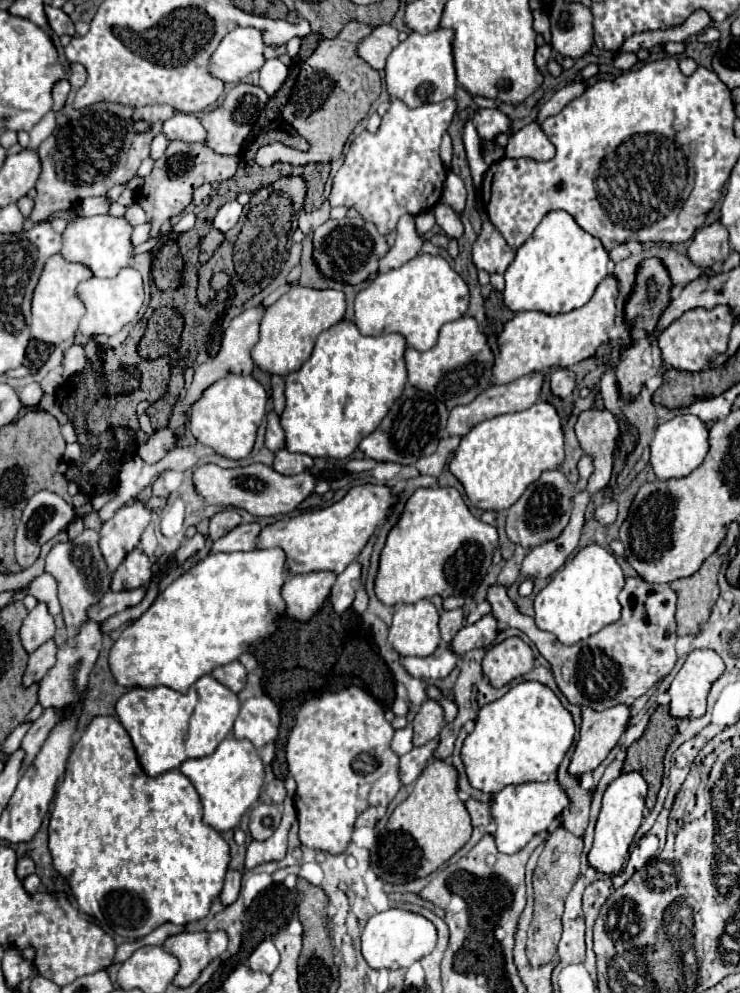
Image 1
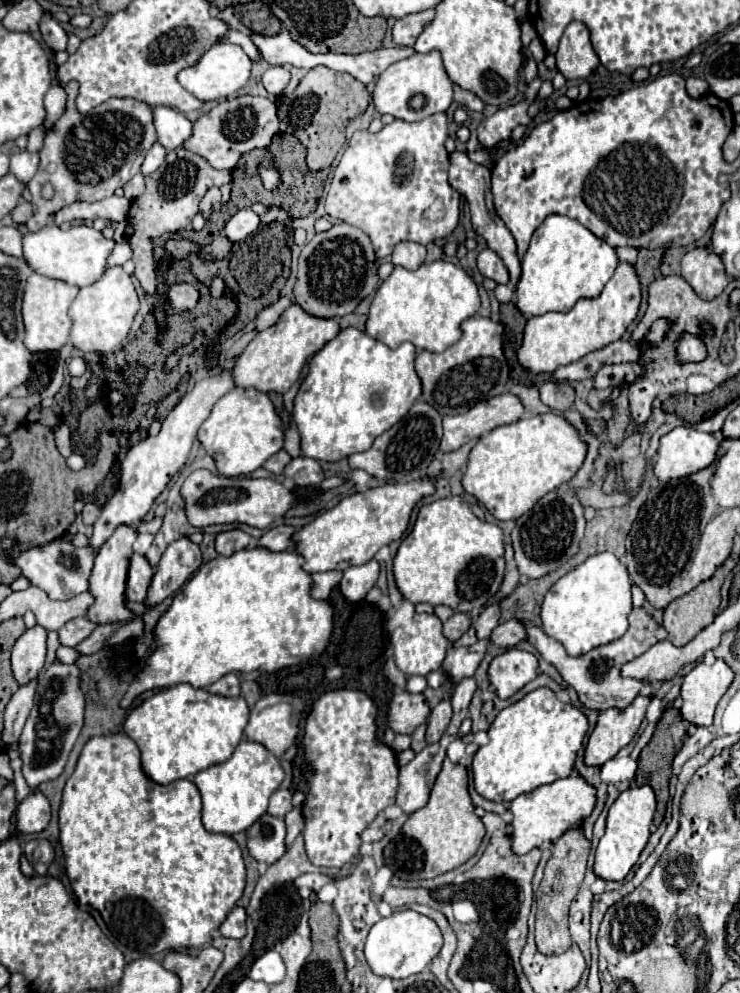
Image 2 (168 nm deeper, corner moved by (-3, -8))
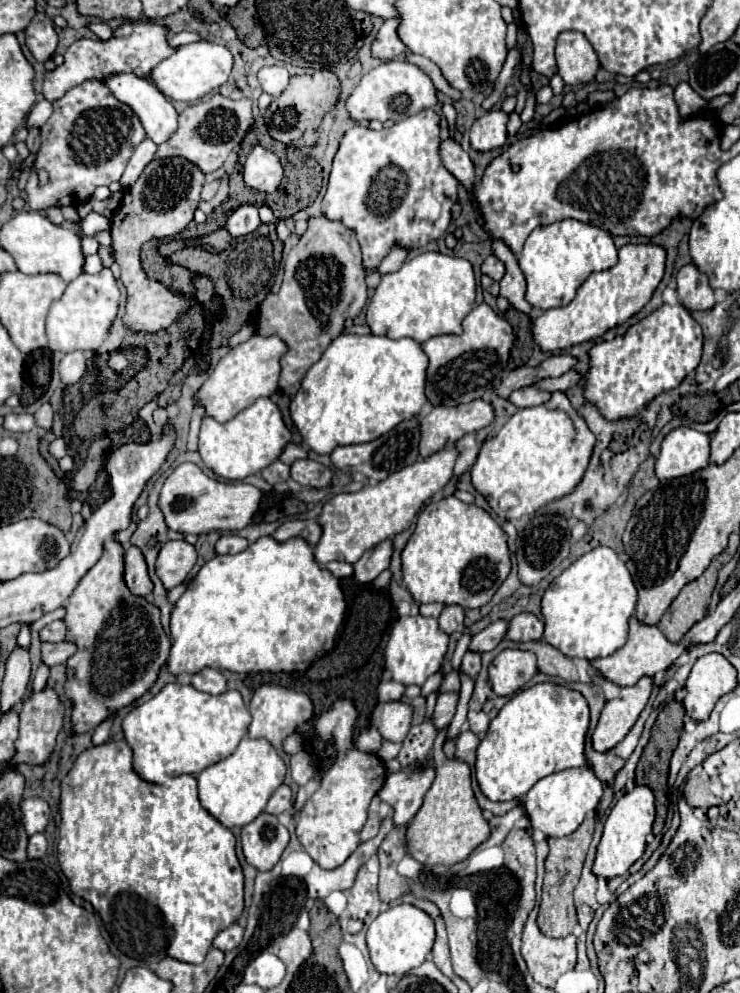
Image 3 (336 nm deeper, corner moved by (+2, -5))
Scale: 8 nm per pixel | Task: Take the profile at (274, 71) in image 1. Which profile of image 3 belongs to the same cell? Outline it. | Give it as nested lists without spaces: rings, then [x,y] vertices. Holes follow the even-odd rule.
[[[263,66],[257,78],[265,92],[269,92],[271,96],[279,96],[287,88],[291,74],[285,66]]]

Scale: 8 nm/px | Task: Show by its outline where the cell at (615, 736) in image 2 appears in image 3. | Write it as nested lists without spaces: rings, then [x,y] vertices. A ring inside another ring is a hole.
[[[641,678],[635,686],[621,688],[619,696],[605,704],[599,716],[599,724],[591,736],[593,748],[597,752],[607,752],[615,748],[627,736],[627,732],[637,722],[641,710],[645,708],[651,688],[651,678]]]

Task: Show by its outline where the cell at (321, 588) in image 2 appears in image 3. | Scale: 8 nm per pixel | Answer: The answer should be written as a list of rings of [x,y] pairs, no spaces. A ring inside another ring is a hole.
[[[329,562],[329,564],[325,564],[323,566],[325,570],[329,570],[335,578],[347,578],[347,576],[351,576],[351,564],[347,564],[347,562]]]

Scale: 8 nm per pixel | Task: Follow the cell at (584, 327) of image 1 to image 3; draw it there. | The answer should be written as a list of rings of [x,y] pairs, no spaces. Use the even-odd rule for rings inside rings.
[[[627,244],[619,248],[619,260],[613,268],[593,272],[577,290],[571,304],[545,310],[533,320],[533,340],[543,352],[567,350],[575,344],[601,338],[611,328],[627,322],[653,296],[665,270],[665,250],[651,244]]]

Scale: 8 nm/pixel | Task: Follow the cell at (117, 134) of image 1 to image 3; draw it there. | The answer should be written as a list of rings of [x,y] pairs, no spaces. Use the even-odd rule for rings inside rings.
[[[87,80],[53,102],[51,118],[41,126],[41,148],[27,180],[27,204],[35,212],[51,206],[79,206],[91,198],[97,186],[119,180],[133,150],[147,138],[137,114],[119,102],[105,82]],[[37,170],[49,172],[49,182],[39,186]]]

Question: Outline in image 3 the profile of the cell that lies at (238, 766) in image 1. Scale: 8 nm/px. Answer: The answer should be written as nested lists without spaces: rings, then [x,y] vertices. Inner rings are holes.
[[[245,736],[229,758],[211,764],[197,776],[199,802],[223,826],[227,828],[245,826],[263,812],[269,796],[283,784],[285,772],[287,772],[285,762],[267,740],[261,738],[253,740]]]

